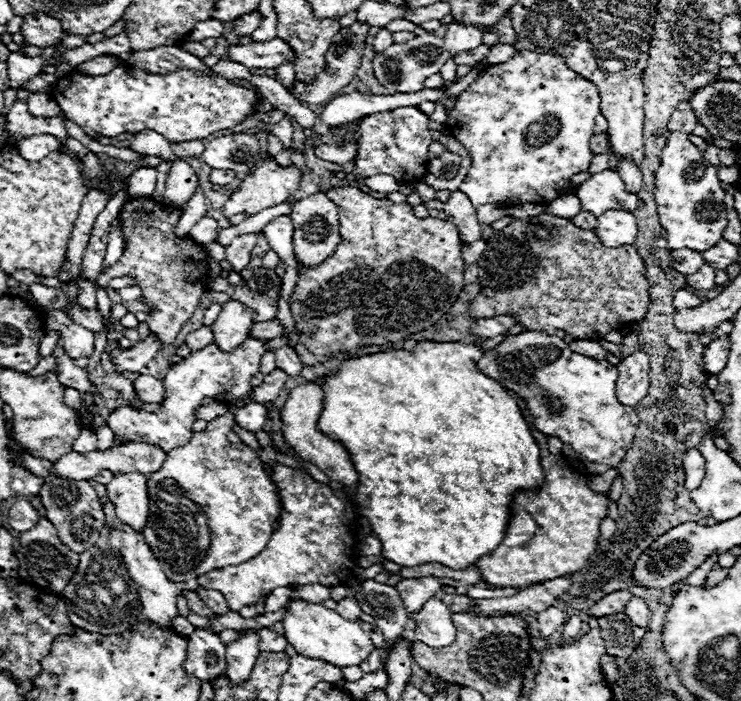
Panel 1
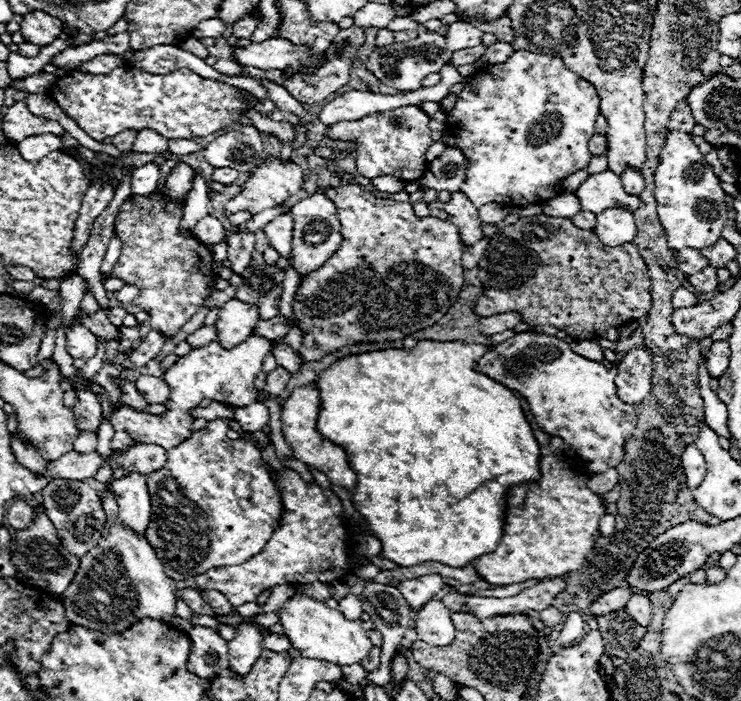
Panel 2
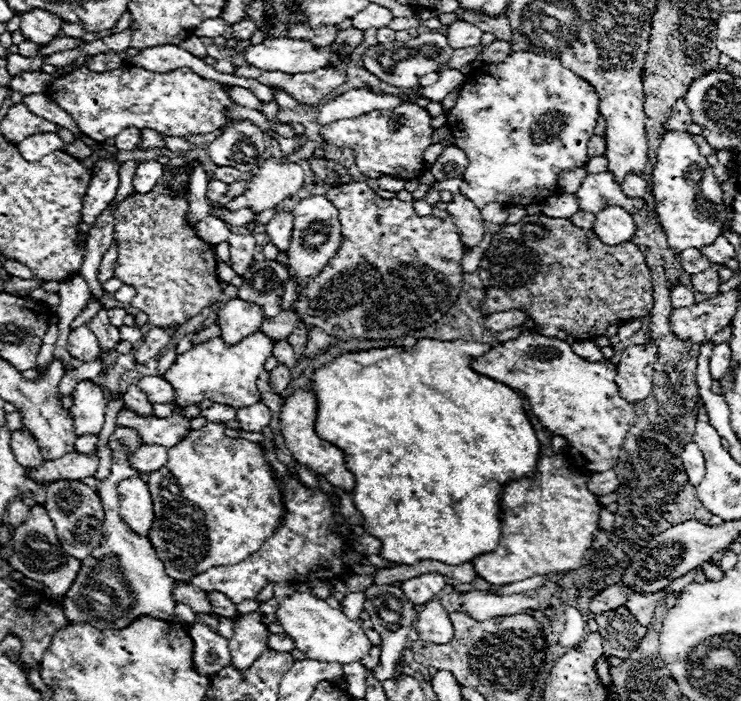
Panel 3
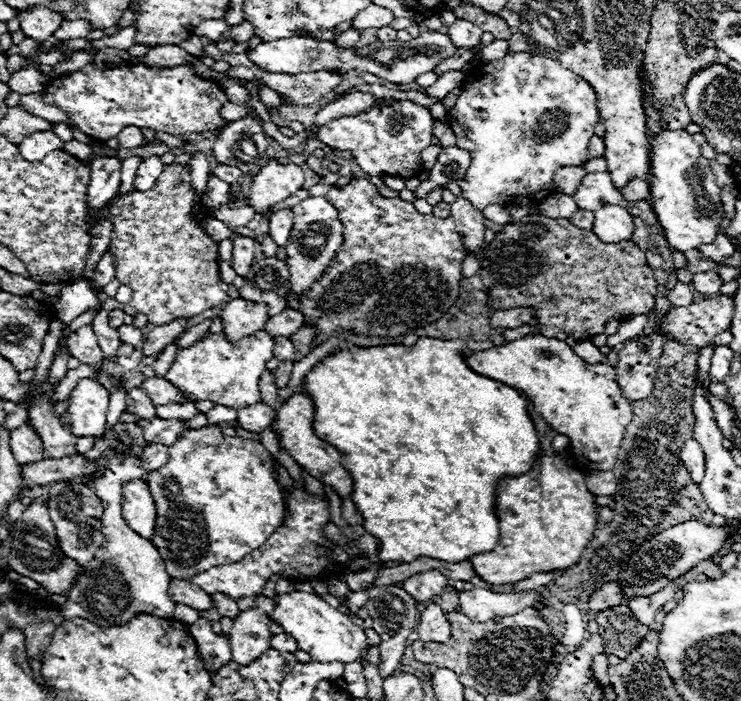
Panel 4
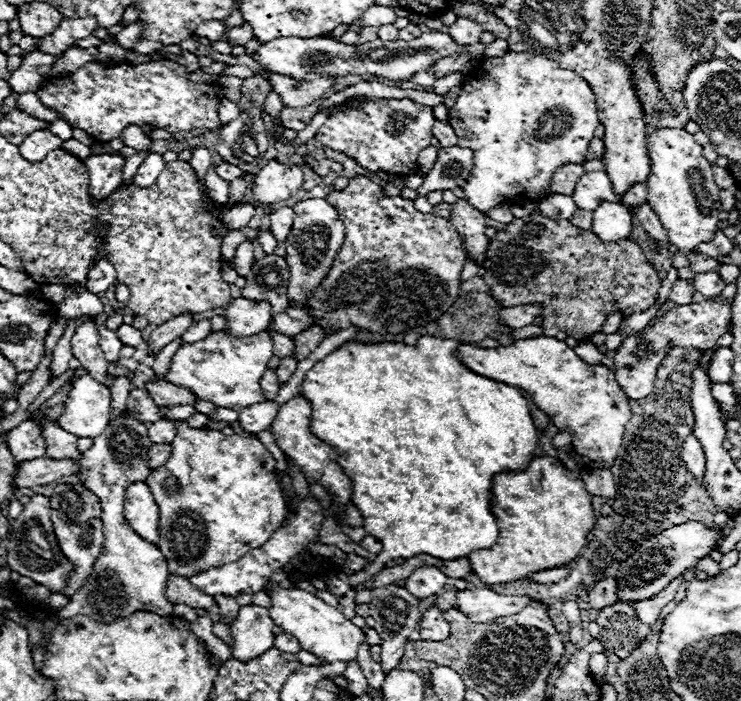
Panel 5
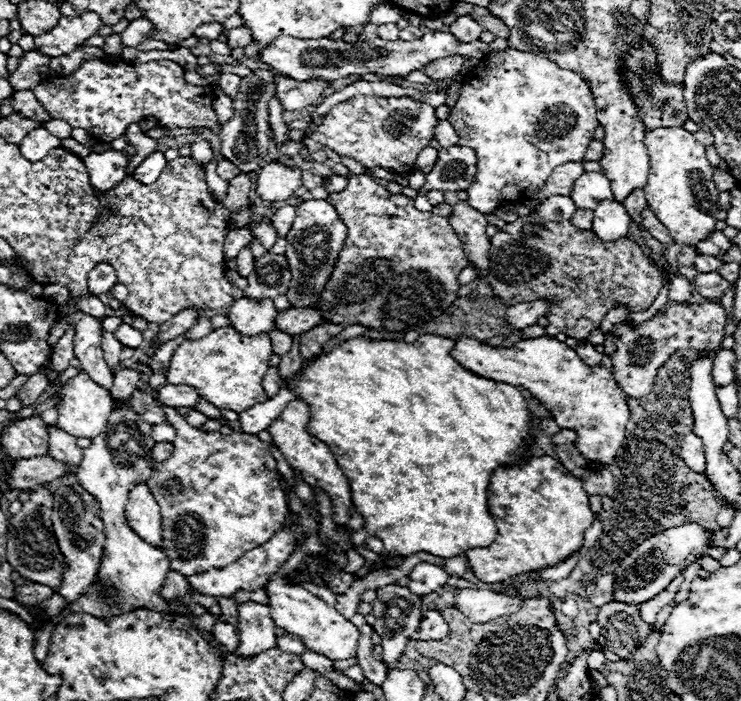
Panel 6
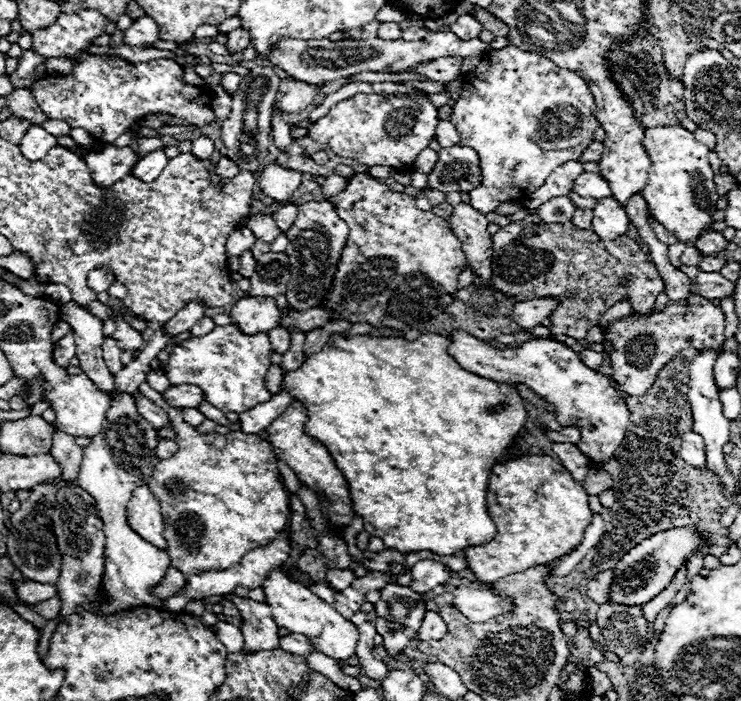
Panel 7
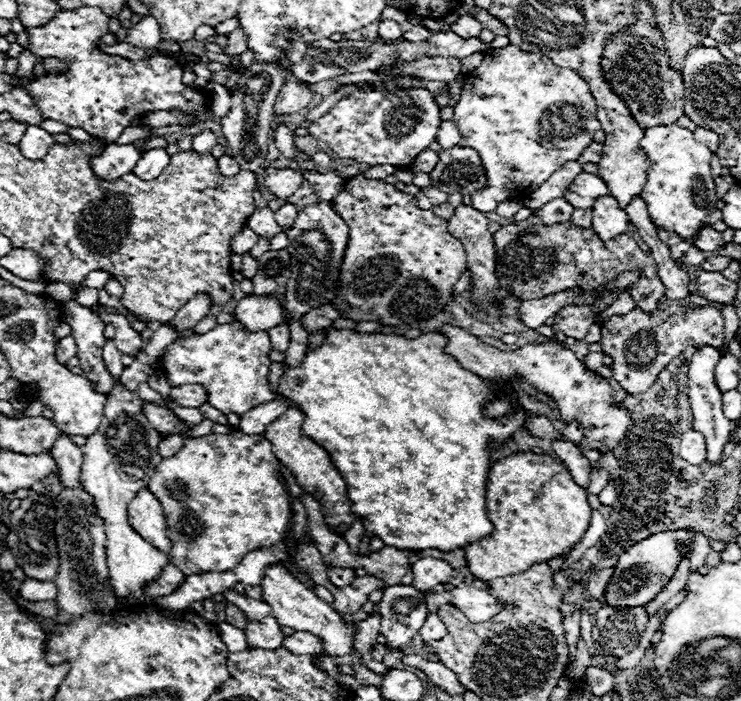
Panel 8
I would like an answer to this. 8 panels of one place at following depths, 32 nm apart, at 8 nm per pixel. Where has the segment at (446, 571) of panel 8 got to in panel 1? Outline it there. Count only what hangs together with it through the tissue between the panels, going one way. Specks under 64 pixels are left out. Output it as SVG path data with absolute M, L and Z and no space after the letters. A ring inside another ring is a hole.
M428 576L422 580L400 580L394 588L398 590L406 612L414 614L414 612L418 612L418 608L422 608L422 604L426 600L436 596L436 592L442 588L442 584L438 582L438 578Z

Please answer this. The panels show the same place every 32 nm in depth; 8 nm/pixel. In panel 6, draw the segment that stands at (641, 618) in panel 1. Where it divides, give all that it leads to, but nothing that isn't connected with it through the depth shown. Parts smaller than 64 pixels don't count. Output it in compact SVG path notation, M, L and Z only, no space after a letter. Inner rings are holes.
M680 574L680 576L674 578L674 580L670 582L670 586L668 586L666 590L662 590L658 596L654 596L654 598L650 598L650 600L638 604L638 612L640 612L642 620L646 620L646 624L654 624L654 622L656 622L656 614L658 614L668 602L674 600L674 594L678 592L678 588L680 588L682 582L684 582L684 576Z

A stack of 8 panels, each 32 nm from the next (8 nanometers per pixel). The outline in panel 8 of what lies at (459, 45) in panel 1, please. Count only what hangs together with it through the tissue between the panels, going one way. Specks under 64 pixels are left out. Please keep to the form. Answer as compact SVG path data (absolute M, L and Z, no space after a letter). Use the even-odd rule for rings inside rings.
M460 16L458 22L454 22L450 28L454 34L458 34L462 38L470 38L470 36L478 36L484 26L472 16Z

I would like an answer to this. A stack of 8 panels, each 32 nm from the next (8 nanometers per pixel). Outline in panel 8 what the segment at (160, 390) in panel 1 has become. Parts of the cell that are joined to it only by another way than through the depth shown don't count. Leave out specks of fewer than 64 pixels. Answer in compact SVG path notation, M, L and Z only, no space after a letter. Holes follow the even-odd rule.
M186 384L186 386L176 386L170 390L170 398L174 404L184 406L184 408L198 408L200 404L206 402L206 390L198 384Z

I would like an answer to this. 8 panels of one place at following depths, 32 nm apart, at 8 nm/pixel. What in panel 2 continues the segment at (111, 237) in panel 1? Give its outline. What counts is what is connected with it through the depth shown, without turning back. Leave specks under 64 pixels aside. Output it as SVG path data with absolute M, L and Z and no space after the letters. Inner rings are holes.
M114 230L112 238L110 238L110 244L108 244L108 250L106 250L106 256L104 256L104 262L102 262L102 274L104 274L104 276L106 276L106 274L112 270L112 266L118 262L120 254L122 254L122 240L118 238L118 234L116 234L116 230Z

